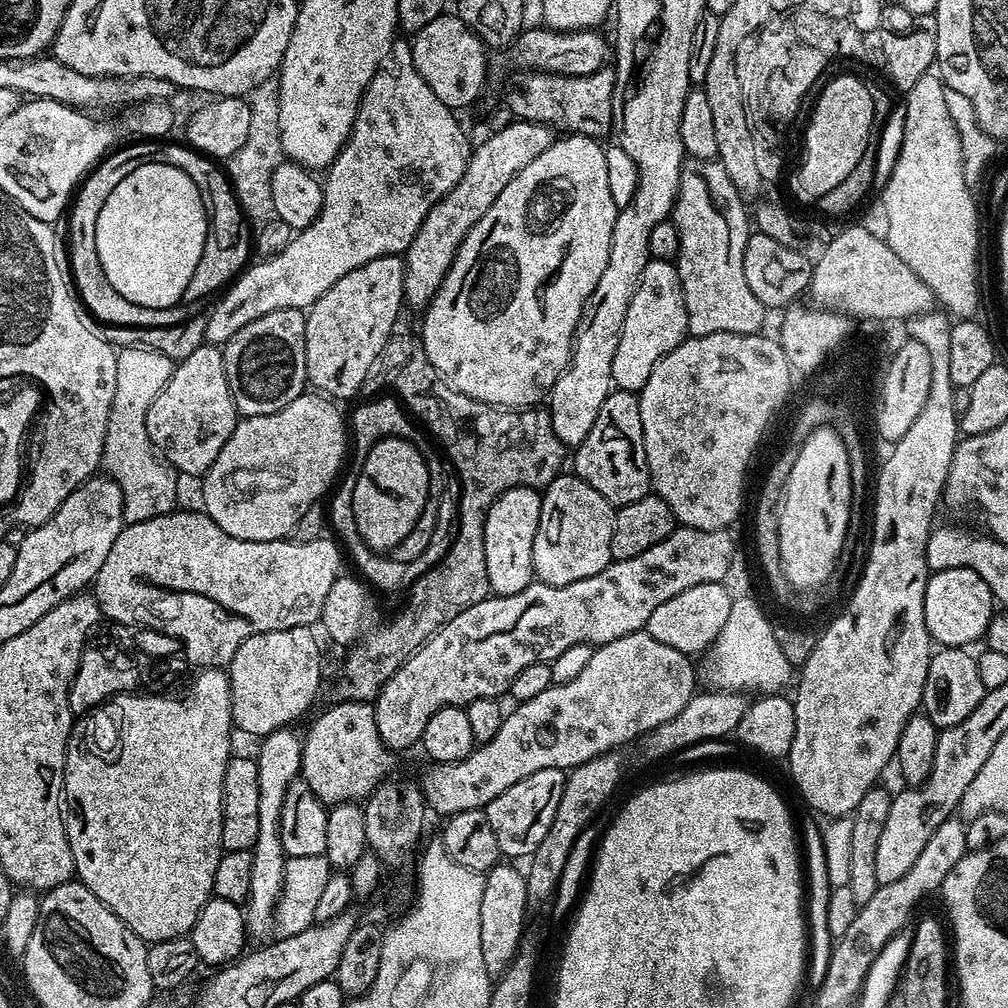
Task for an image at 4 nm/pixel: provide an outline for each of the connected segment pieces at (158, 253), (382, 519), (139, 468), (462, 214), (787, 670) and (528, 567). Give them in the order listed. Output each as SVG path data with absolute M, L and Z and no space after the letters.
M143 164L138 166L138 170L126 174L126 178L110 190L110 198L106 198L102 214L98 214L98 258L106 278L110 278L110 286L114 286L122 298L145 308L169 309L184 300L186 286L190 286L190 278L194 278L194 270L198 267L198 258L202 258L206 234L206 210L198 187L189 174L174 165Z
M388 436L380 440L366 455L365 465L358 474L357 486L354 487L353 510L355 521L358 524L358 534L374 552L381 554L391 553L414 530L414 522L422 514L428 501L428 461L416 449L415 443L402 436Z
M123 347L116 356L117 377L115 379L114 400L111 402L110 417L106 426L106 444L102 446L100 463L103 471L118 482L122 490L122 506L124 507L125 524L146 522L155 516L177 511L176 499L180 496L180 488L176 485L177 473L158 455L153 448L146 428L146 414L157 394L165 388L172 377L174 362L168 357L148 347Z
M515 119L504 130L489 131L488 137L480 145L471 149L468 157L468 165L454 190L443 196L426 214L422 226L418 226L418 234L410 242L410 246L403 252L404 262L404 298L403 303L412 308L427 309L428 303L434 298L434 294L442 286L444 275L450 270L450 266L456 257L456 251L460 243L466 238L466 234L494 206L498 194L510 186L510 182L542 150L551 146L554 139L553 129L547 124L530 122L529 120Z
M751 594L732 602L730 615L726 617L726 626L722 626L718 638L703 657L702 680L703 683L704 680L708 683L705 685L722 692L780 694L785 691L784 687L788 683L793 683L794 667L782 654L773 632L774 624L768 621L767 614L760 609L755 598Z
M511 488L495 500L490 506L490 510L486 514L486 522L484 523L484 541L486 542L486 574L490 574L490 586L492 592L497 596L509 596L510 594L518 594L518 590L526 590L526 586L533 583L534 573L532 571L532 559L534 558L534 534L538 534L538 522L540 521L540 498L541 493L535 488Z

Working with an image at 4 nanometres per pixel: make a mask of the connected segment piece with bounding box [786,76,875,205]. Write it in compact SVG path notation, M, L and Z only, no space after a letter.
M836 76L822 88L819 89L820 97L812 108L808 129L804 132L804 153L800 156L800 165L791 169L792 177L790 172L786 180L786 188L788 184L793 198L810 205L833 190L857 165L866 150L864 136L870 138L875 116L868 84L858 77Z

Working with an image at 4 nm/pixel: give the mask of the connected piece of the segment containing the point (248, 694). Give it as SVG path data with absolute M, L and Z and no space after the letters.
M311 627L270 630L246 636L240 641L234 658L226 665L232 691L232 723L255 738L269 736L274 730L289 727L316 700L320 688L320 648Z

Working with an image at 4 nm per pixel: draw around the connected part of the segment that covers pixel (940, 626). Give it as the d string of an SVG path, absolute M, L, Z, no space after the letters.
M952 568L929 575L924 613L928 632L937 645L963 648L975 640L983 641L994 615L994 599L990 587L973 568Z

